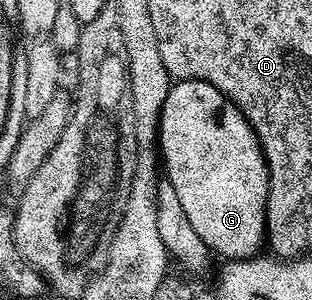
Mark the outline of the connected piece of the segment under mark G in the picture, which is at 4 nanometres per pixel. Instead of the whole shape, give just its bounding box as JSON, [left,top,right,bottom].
[158,80,268,261]

